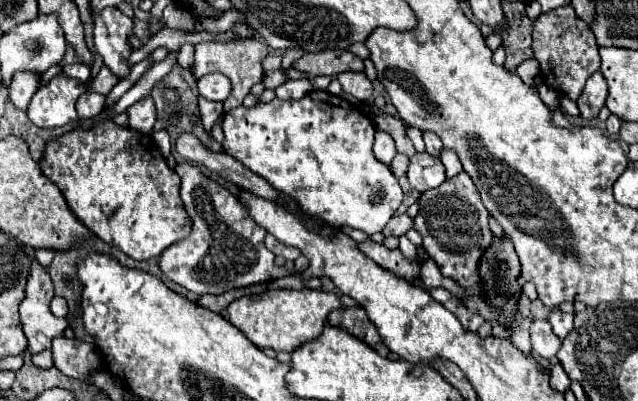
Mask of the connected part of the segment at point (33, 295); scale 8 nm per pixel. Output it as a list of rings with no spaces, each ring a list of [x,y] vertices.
[[[27,249],[27,255],[33,259],[33,267],[29,273],[27,283],[27,295],[19,307],[21,323],[25,337],[29,341],[29,351],[39,353],[43,349],[51,347],[51,341],[55,337],[61,337],[67,329],[67,319],[59,319],[51,313],[49,303],[53,299],[53,283],[49,273],[37,263],[33,249]]]

